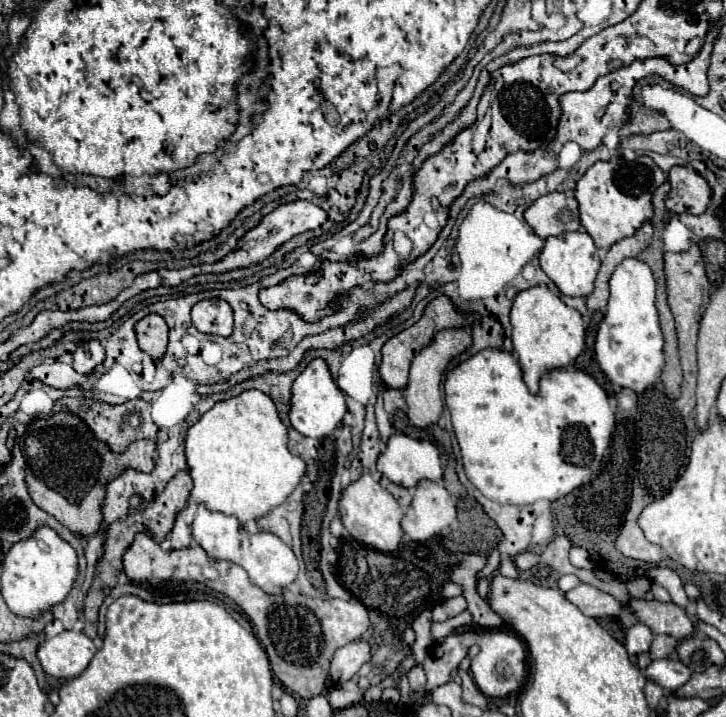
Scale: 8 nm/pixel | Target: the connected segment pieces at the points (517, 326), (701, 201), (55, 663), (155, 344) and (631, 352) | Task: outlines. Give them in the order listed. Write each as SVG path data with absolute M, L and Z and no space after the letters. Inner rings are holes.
M546 284L532 286L528 290L522 290L512 306L510 312L510 324L512 324L512 344L514 354L520 360L524 382L530 388L530 392L538 390L538 380L550 372L552 368L570 366L584 348L584 320L580 312L572 306L566 306L558 294L554 294Z
M674 166L668 172L670 192L666 194L666 208L670 212L682 214L702 214L710 202L710 186L708 182L692 168Z
M64 630L40 642L38 660L46 674L54 678L74 678L86 670L94 652L96 646L84 632Z
M146 314L140 322L136 322L136 338L140 348L158 360L166 352L168 344L168 328L160 314Z
M638 258L622 260L610 278L610 298L606 314L596 328L596 360L612 384L644 392L656 382L664 366L662 332L654 308L654 276L646 262Z

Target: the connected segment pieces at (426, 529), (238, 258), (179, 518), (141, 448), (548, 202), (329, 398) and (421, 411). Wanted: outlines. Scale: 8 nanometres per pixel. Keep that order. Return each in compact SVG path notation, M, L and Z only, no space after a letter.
M420 480L414 488L412 502L406 508L406 514L402 518L402 530L408 540L424 542L434 534L438 534L442 528L448 528L454 520L456 520L456 504L454 504L454 498L448 494L448 490L442 486L442 482Z
M294 200L294 202L288 202L288 204L280 204L276 206L270 214L266 214L258 226L254 226L252 230L248 230L238 246L228 252L222 260L216 260L214 264L200 264L200 266L190 266L190 268L180 268L180 270L166 270L166 286L176 286L180 284L182 280L194 276L194 274L200 274L200 272L226 272L226 270L232 270L232 268L246 268L246 266L252 266L256 262L262 262L264 258L268 258L280 244L284 244L286 240L290 240L292 236L300 234L300 232L306 232L306 230L312 230L312 228L318 228L320 224L326 222L326 212L322 208L318 208L316 204L308 202L308 200Z
M244 390L234 398L216 402L214 408L202 414L186 434L186 462L194 488L188 496L188 506L176 514L170 532L172 548L194 544L190 524L198 502L208 510L236 516L242 526L282 504L306 470L306 464L298 456L290 454L286 442L286 426L278 418L270 396L260 390Z
M62 410L52 414L50 418L34 418L26 426L26 486L32 500L42 510L64 522L72 532L94 534L100 528L102 520L98 504L102 502L102 496L106 492L104 484L118 476L122 468L138 468L142 472L152 472L154 450L154 440L136 440L126 448L126 452L116 454L110 450L108 444L100 442L94 436L94 432L80 416L70 410Z
M572 190L550 192L550 194L540 196L526 208L524 220L532 226L532 230L540 238L558 236L570 230L580 230L578 202Z
M314 358L292 384L290 410L288 410L288 420L292 428L310 438L324 438L330 436L332 430L342 424L344 414L346 414L346 402L340 388L332 380L326 360Z
M446 328L446 330L436 332L434 340L414 356L412 366L410 366L410 380L408 380L408 386L404 388L404 398L408 404L408 418L414 426L426 428L428 424L438 422L438 416L442 414L442 396L440 396L442 374L448 362L460 352L464 352L470 344L472 344L472 336L468 328Z

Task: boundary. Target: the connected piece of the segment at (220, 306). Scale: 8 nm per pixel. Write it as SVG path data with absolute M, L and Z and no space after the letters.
M222 298L200 300L192 306L192 322L204 334L230 336L234 330L232 324L232 308Z

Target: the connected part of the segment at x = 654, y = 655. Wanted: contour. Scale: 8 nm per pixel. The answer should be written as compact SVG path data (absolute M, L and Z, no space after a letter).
M654 636L654 642L650 646L650 658L652 660L660 660L670 656L676 650L678 642L672 636Z

